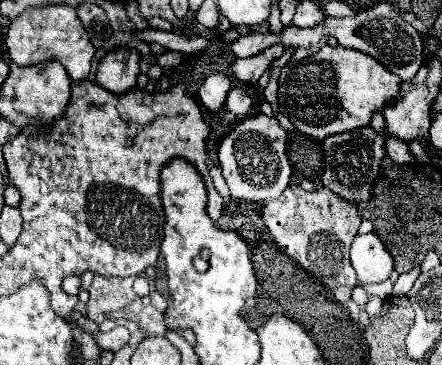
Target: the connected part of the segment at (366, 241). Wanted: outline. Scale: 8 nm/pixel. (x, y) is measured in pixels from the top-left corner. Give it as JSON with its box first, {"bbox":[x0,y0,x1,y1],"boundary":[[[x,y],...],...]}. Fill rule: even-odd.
{"bbox":[350,232,394,284],"boundary":[[[374,232],[364,236],[358,234],[354,238],[350,248],[350,260],[360,284],[384,282],[394,270],[394,260],[390,252]]]}

